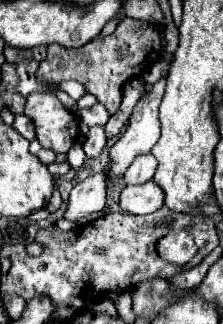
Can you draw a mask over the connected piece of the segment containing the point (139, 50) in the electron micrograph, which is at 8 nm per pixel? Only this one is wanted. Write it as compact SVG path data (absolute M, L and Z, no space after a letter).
M125 18L117 24L113 34L95 36L81 48L65 48L59 44L47 46L47 58L39 64L37 76L39 80L51 80L51 82L77 80L87 88L89 94L97 96L97 100L109 110L109 114L115 114L121 104L123 84L133 74L141 74L143 68L149 64L151 54L157 52L161 52L161 32L149 22Z

